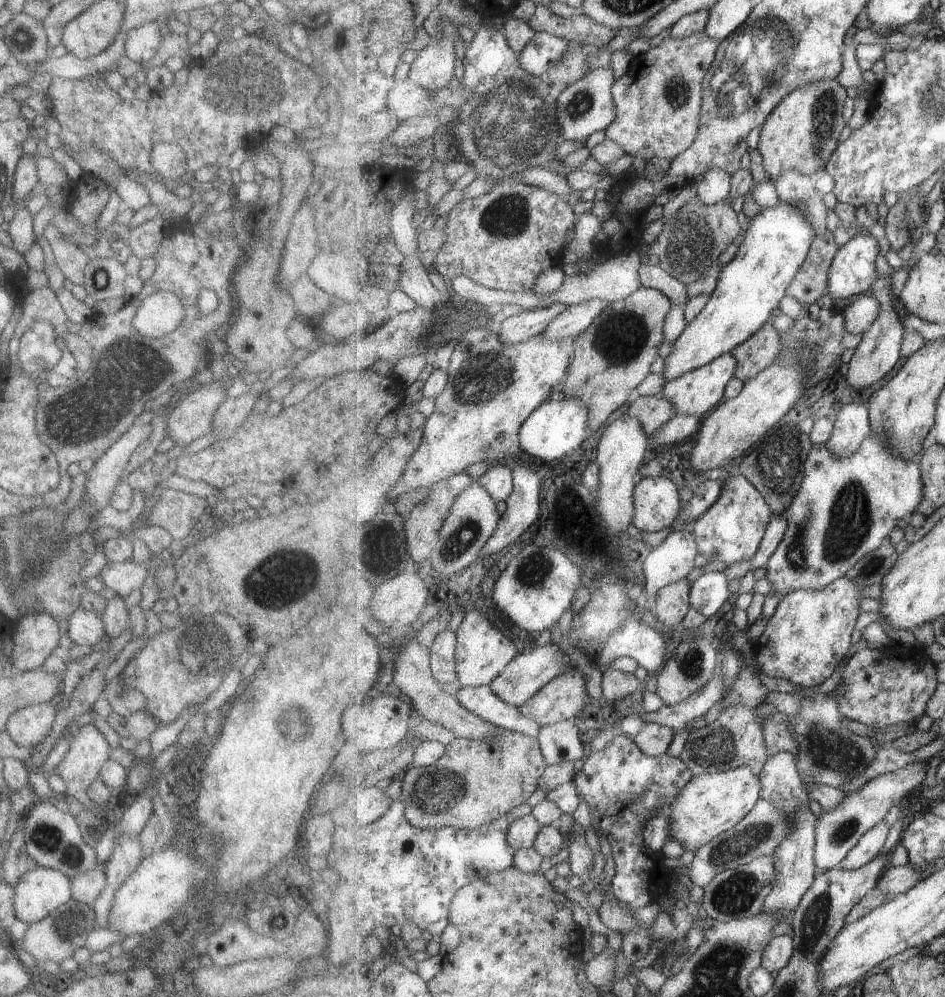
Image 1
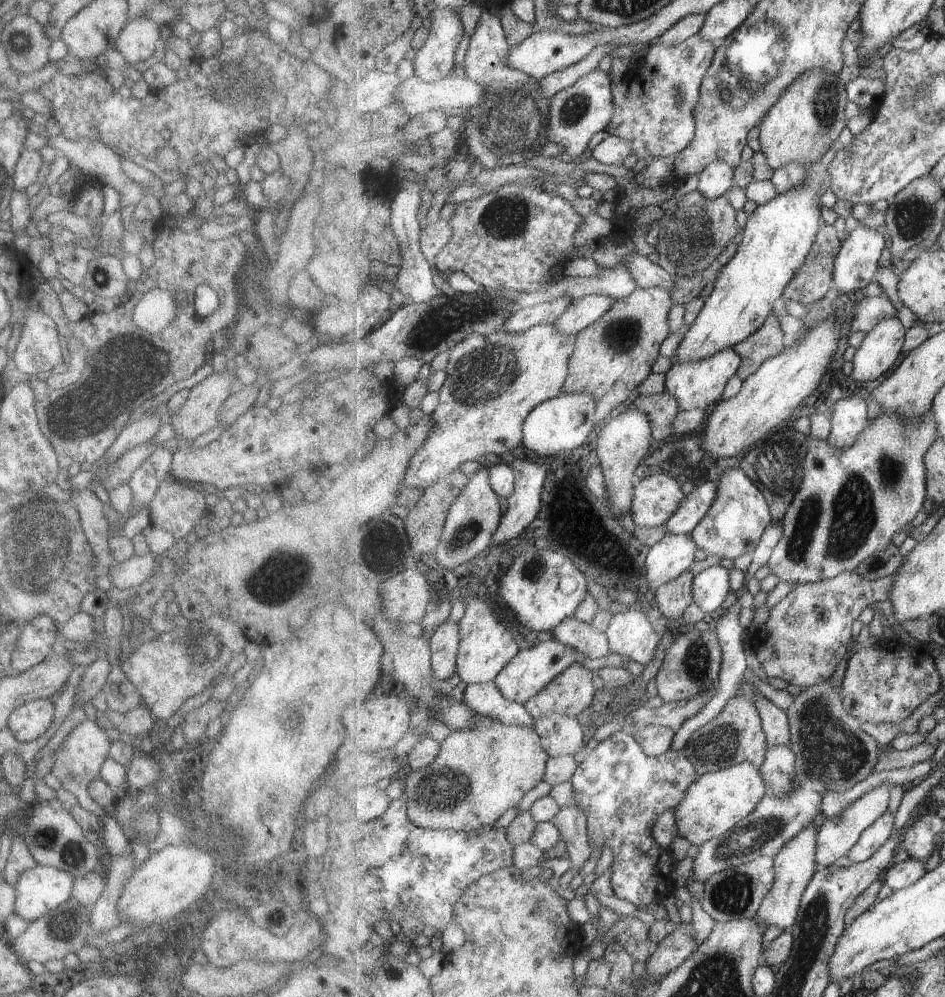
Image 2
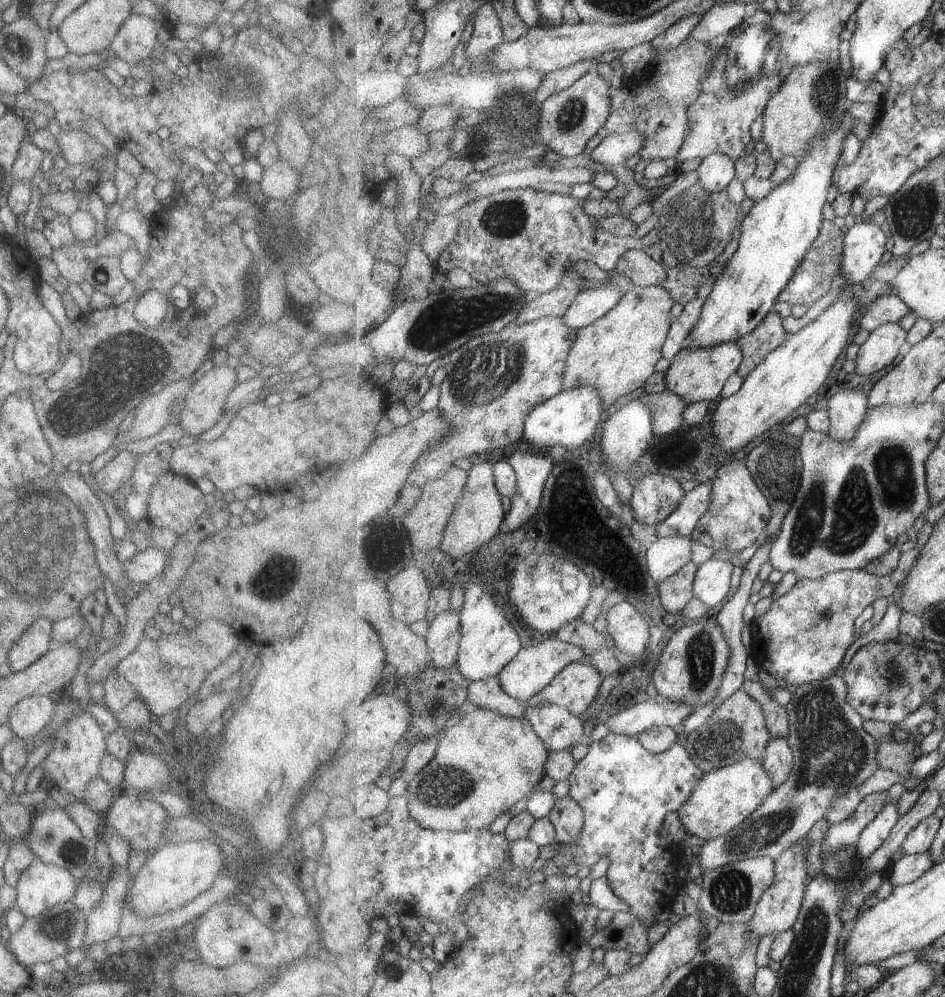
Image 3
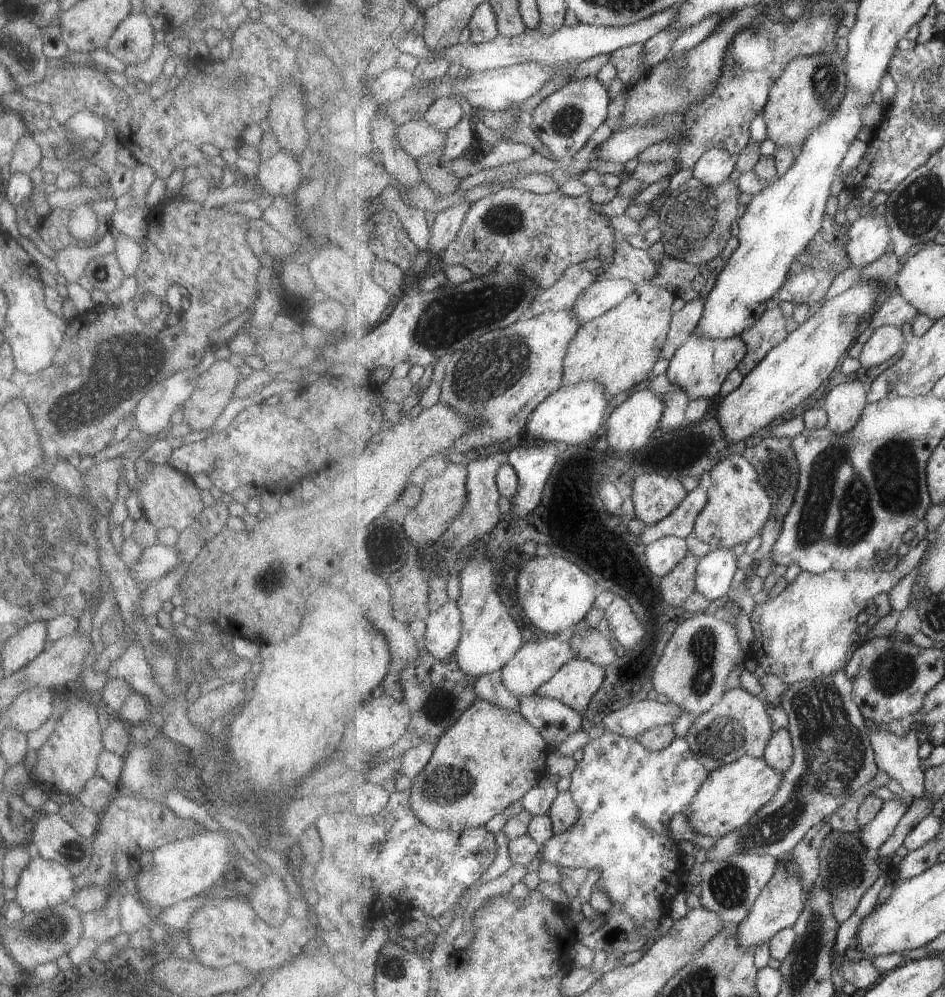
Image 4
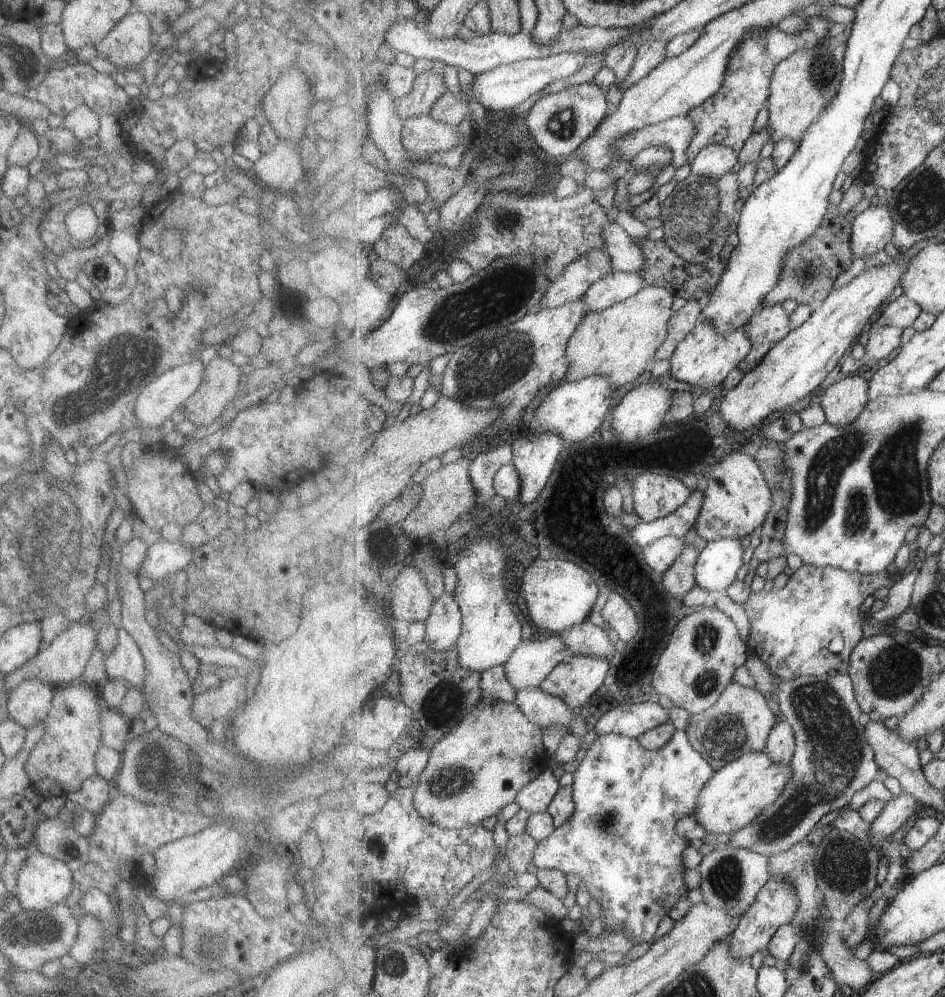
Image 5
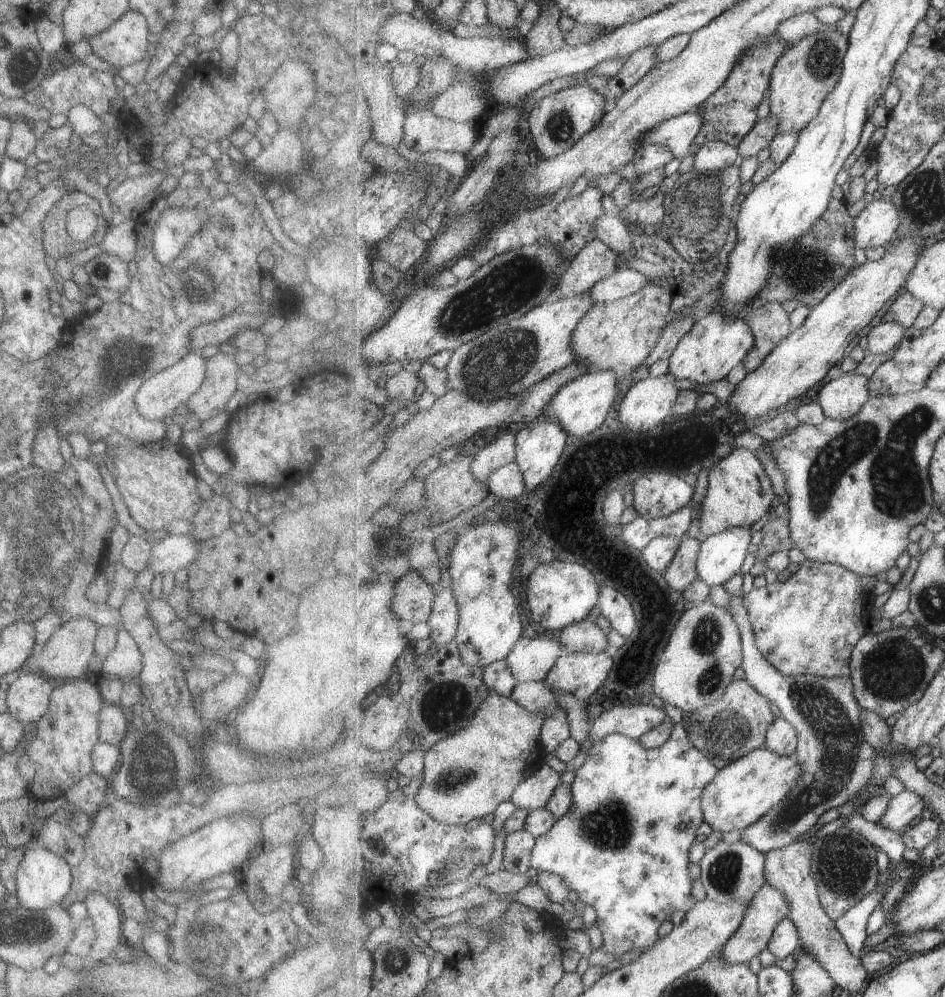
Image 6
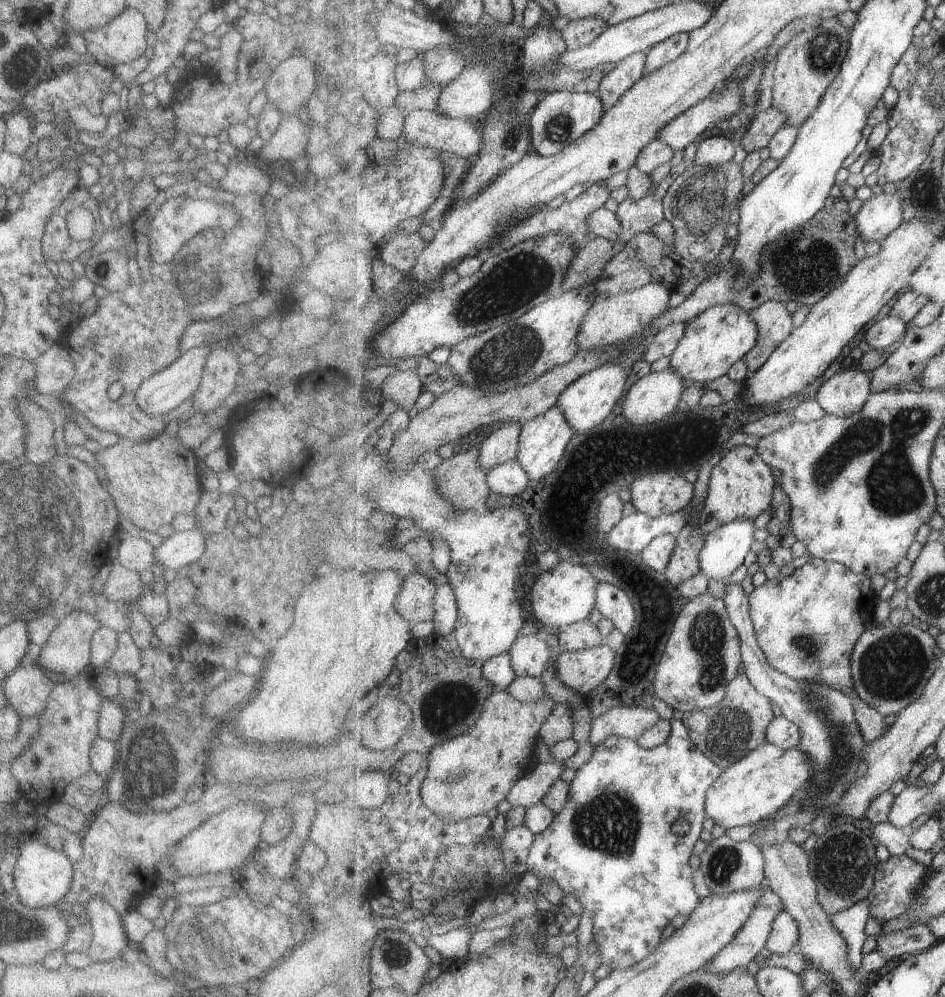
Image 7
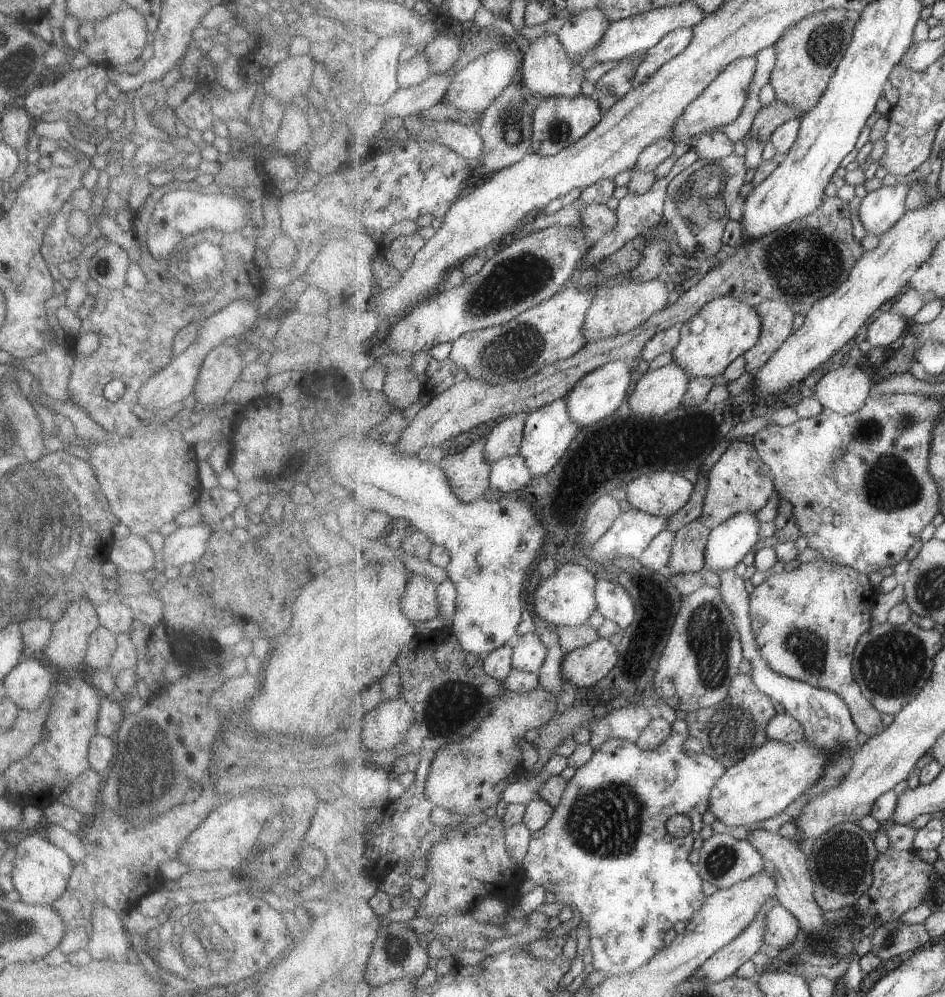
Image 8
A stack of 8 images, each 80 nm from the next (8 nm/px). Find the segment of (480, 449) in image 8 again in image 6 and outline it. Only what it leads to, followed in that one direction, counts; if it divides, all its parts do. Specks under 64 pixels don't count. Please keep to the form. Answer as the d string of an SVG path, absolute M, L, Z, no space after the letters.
M469 452L457 459L442 464L436 471L433 471L425 478L427 498L422 511L409 513L409 518L405 518L403 524L403 534L406 537L416 537L419 530L423 530L425 526L437 526L443 522L449 522L453 518L457 518L461 512L471 510L475 504L483 502L489 496L490 488L484 482L477 480L472 473L472 462L475 460L475 454Z

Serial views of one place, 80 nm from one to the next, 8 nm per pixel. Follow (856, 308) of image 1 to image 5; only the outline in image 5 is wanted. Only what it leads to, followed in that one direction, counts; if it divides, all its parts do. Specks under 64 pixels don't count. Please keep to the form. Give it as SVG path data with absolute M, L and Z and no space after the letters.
M904 292L891 301L880 314L876 322L876 326L893 325L894 327L907 328L907 326L913 327L917 317L924 310L913 302Z

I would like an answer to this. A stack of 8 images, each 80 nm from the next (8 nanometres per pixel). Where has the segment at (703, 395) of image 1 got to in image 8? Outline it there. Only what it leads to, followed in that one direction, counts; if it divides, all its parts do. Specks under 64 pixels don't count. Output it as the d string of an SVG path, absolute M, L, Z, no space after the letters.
M726 296L712 300L699 314L683 325L679 344L671 353L673 362L685 368L693 379L722 379L733 361L743 357L760 341L762 324L756 307L745 300Z

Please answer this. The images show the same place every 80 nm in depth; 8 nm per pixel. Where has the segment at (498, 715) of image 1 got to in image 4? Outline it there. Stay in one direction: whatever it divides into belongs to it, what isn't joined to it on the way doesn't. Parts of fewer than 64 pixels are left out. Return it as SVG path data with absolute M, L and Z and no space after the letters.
M501 671L483 675L479 678L475 692L478 699L486 700L495 706L510 711L520 710L520 698L505 686Z

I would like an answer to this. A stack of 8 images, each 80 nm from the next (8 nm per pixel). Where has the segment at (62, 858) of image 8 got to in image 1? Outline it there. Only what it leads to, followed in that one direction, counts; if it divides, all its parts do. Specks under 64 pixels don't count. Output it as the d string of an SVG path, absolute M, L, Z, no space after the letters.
M36 866L24 872L13 887L9 918L34 923L70 899L70 879L58 870Z

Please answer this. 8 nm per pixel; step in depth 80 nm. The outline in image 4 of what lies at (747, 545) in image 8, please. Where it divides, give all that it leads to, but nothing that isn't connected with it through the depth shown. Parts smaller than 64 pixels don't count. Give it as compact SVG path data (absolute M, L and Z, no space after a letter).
M727 547L714 548L700 559L697 567L696 590L710 601L723 598L732 588L737 572L737 556Z

